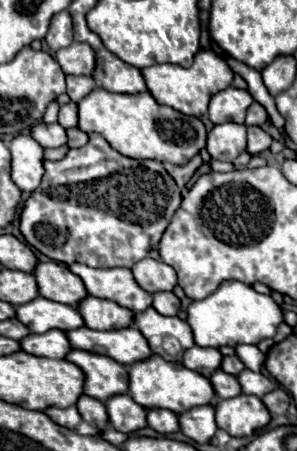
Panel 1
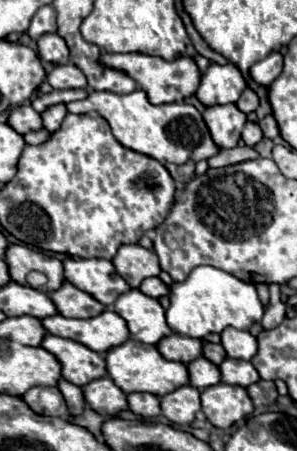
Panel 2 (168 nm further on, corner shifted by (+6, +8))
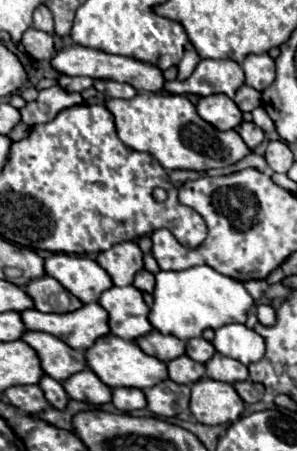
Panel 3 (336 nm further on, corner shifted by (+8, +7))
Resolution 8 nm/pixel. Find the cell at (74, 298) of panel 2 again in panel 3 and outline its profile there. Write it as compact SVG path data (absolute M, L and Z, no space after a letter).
M48 275L28 281L26 293L34 301L34 307L42 313L70 313L82 307L72 293L68 293L56 279Z

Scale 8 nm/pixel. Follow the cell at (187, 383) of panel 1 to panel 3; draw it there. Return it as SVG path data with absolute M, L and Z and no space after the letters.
M104 335L94 341L92 347L86 349L86 363L96 373L96 377L108 387L136 387L148 389L156 385L156 381L164 381L168 377L166 363L158 361L156 357L146 355L134 341L126 341L120 337Z

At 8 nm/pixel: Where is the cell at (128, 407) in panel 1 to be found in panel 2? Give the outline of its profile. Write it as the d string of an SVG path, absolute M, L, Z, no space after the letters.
M108 376L86 384L84 386L84 396L86 396L88 406L104 418L116 416L118 412L128 408L126 394Z

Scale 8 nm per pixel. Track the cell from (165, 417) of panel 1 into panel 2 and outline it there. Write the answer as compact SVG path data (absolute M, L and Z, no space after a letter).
M130 394L128 406L136 416L154 418L160 414L160 400L154 394Z

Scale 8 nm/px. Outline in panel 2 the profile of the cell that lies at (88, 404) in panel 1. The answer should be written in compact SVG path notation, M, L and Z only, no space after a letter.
M60 380L58 384L66 404L68 404L68 410L72 416L80 416L84 412L84 406L86 406L86 400L84 400L84 392L80 386L68 382L68 380Z

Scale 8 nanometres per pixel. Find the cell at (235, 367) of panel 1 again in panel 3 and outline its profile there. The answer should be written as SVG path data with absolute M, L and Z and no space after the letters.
M196 337L196 339L188 339L186 341L186 355L198 363L206 363L212 355L216 353L214 345L208 343L206 339L202 337Z

